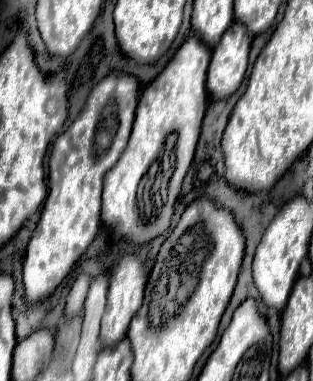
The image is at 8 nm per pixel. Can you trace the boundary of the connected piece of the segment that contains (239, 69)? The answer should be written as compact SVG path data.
M234 21L212 51L206 89L214 99L230 97L242 83L252 35L244 23Z

